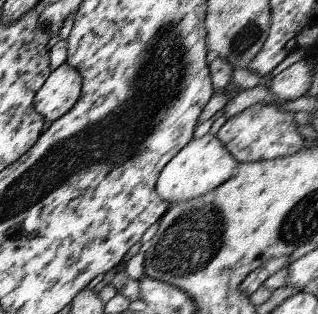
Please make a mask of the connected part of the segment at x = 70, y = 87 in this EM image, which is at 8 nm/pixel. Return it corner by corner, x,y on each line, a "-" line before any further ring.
67,62
52,70
35,94
35,109
46,120
55,121
69,111
82,92
82,75

